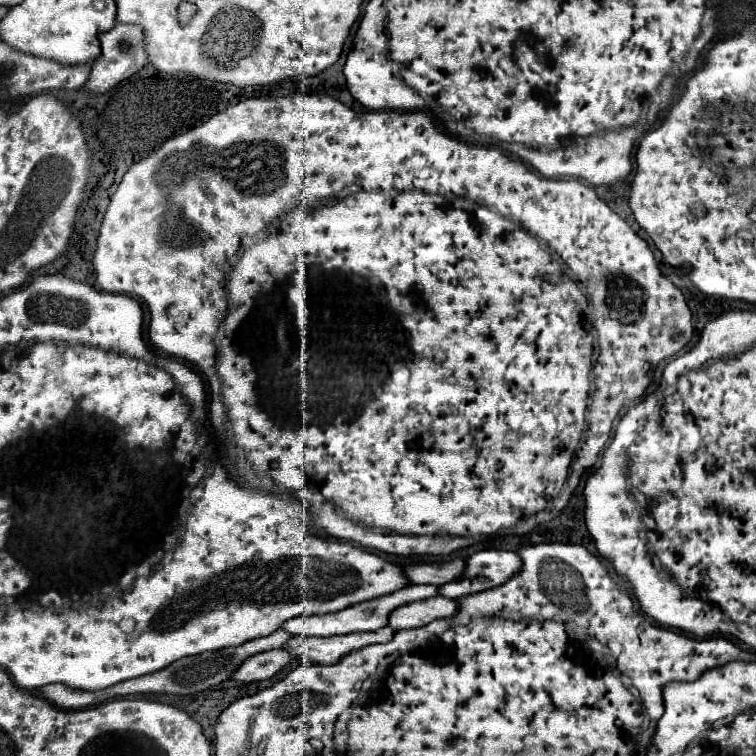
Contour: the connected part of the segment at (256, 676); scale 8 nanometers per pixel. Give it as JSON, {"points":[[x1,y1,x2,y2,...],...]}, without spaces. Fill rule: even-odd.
{"points":[[271,649,271,651,265,651,261,655,253,655,251,659,245,659,245,663,241,667,237,667,237,673,231,679,243,681,243,683,263,681,263,679,269,679,275,673,279,673,293,659,295,657,283,649]]}

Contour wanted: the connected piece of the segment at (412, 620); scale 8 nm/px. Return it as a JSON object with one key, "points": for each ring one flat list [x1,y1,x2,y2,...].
{"points":[[437,595,433,599,423,599,417,603,407,603,405,607,397,607,395,611,391,611,389,627,395,627,395,631,423,627,433,619,451,617,455,611,457,611,457,603,453,599]]}

